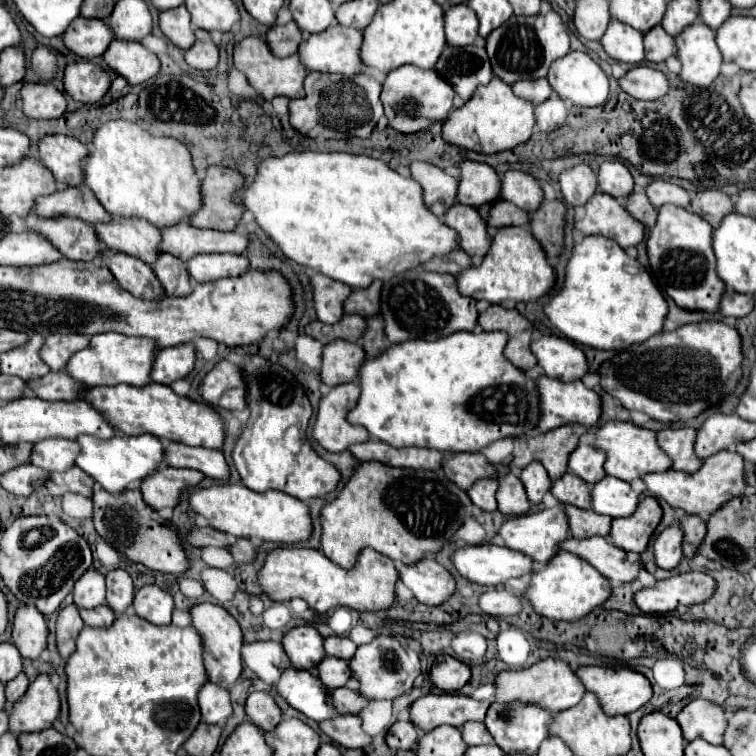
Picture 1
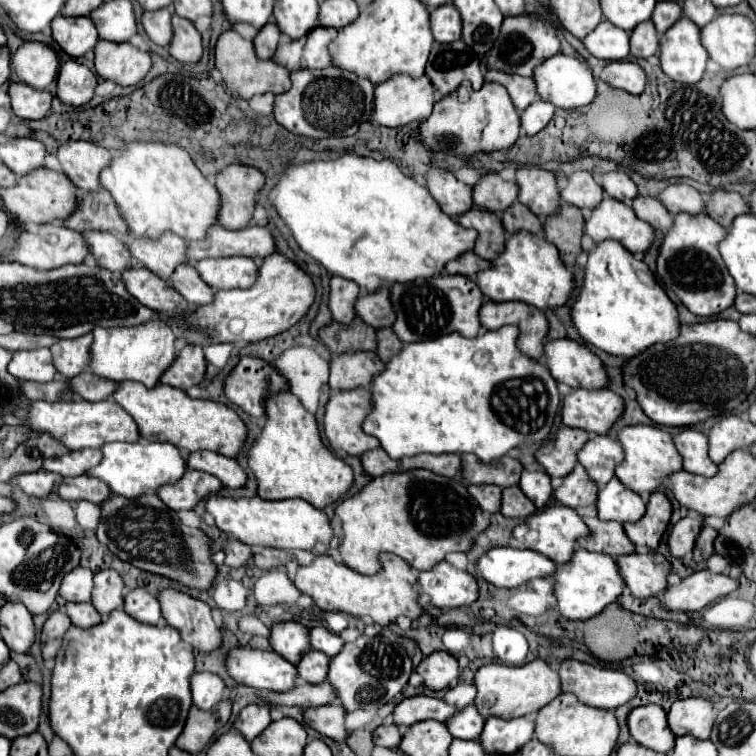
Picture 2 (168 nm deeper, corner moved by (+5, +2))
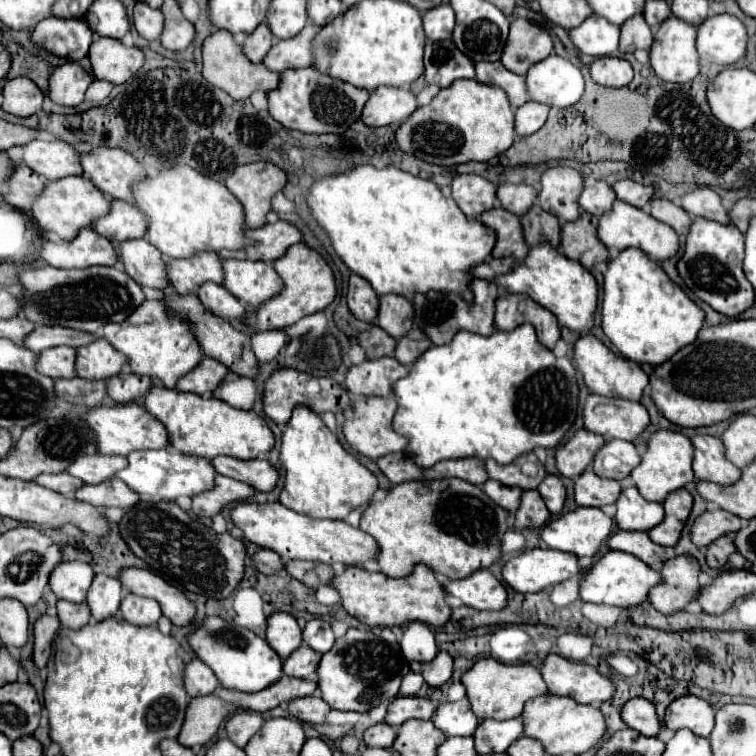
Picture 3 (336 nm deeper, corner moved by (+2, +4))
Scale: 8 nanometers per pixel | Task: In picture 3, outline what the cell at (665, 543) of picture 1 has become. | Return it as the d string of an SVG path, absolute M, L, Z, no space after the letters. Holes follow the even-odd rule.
M714 509L702 513L692 529L690 529L690 541L698 547L708 547L714 539L718 539L724 533L736 533L742 527L742 519L724 511L724 509Z

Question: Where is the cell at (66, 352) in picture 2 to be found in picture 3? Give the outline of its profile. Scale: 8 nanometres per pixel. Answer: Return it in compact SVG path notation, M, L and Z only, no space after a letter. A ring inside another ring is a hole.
M102 337L76 349L76 375L82 379L108 379L120 373L124 365L126 357L114 351L114 347L110 347Z

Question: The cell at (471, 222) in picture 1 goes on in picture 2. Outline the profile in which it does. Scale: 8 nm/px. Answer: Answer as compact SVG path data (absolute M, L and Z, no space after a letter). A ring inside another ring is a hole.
M473 207L467 213L459 215L457 221L463 227L471 227L471 229L479 231L479 237L477 237L477 243L475 243L475 253L481 259L493 261L493 259L497 259L505 251L507 233L503 229L499 213Z

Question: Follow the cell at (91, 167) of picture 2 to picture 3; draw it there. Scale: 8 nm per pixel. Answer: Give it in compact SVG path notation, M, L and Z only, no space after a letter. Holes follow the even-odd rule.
M98 147L80 155L84 177L88 177L104 195L132 203L130 185L144 177L140 163L122 149Z

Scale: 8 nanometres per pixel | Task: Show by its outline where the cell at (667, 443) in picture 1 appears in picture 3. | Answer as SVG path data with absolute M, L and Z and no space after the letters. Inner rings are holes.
M694 435L690 437L694 445L694 475L702 481L712 481L720 485L732 485L740 477L740 469L724 457L724 447L718 437Z

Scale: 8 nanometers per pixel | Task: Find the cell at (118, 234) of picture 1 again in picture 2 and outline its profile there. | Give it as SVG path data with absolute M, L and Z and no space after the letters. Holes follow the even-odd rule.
M165 233L159 241L147 241L145 237L137 237L133 241L127 241L127 247L131 255L141 261L141 265L145 265L163 281L171 279L177 265L189 263L187 241L173 233Z

